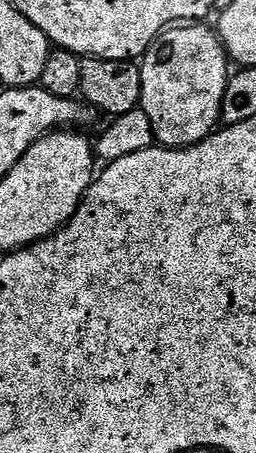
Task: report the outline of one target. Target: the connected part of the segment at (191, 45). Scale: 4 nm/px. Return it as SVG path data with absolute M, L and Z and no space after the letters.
M177 24L172 28L159 35L157 39L149 45L149 50L140 59L139 65L141 67L141 75L143 76L143 92L141 93L140 108L147 114L151 120L151 128L153 129L153 137L160 145L166 148L184 148L193 146L197 142L203 141L209 137L214 130L218 129L221 122L221 101L225 95L225 89L229 83L229 75L231 73L231 59L225 52L225 46L221 43L221 35L217 33L216 29L210 28L209 30L205 24Z

